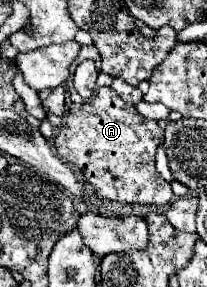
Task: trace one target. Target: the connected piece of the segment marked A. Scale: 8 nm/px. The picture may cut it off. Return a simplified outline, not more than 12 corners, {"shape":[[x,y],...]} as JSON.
{"shape":[[112,87],[72,103],[62,161],[98,197],[168,205],[164,129]]}

